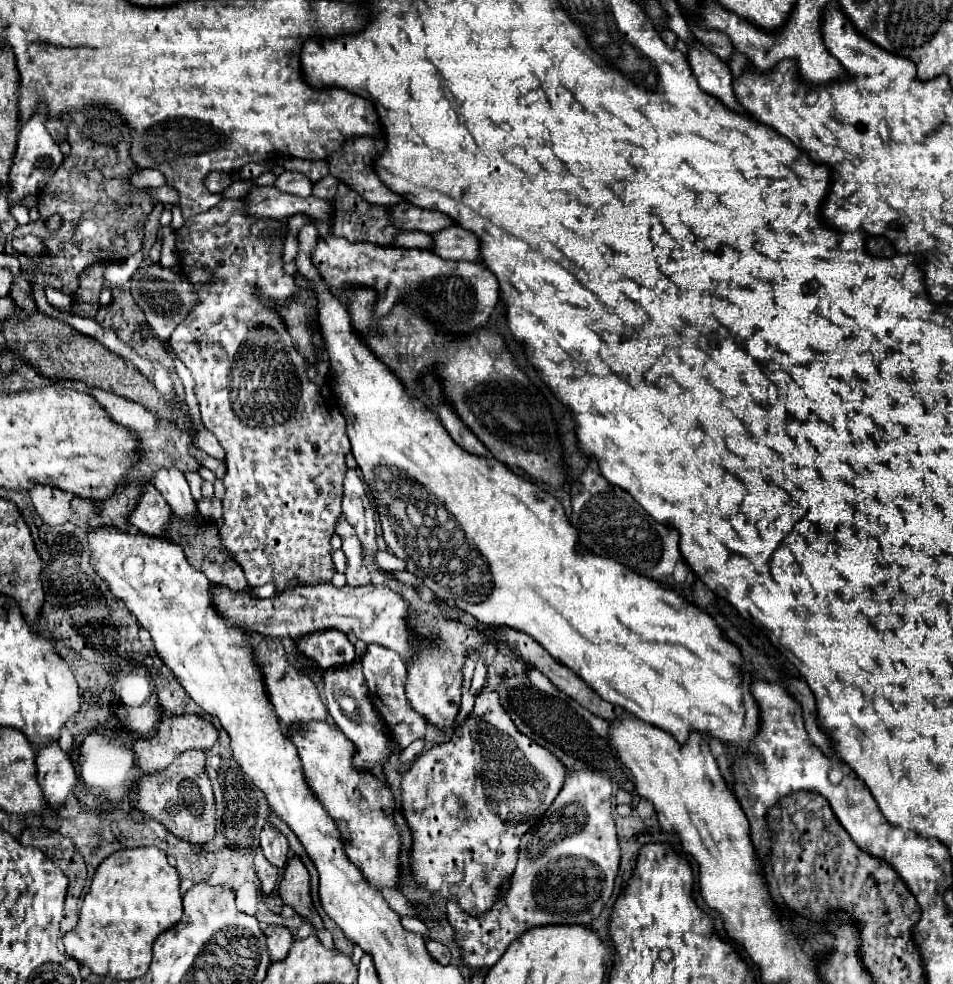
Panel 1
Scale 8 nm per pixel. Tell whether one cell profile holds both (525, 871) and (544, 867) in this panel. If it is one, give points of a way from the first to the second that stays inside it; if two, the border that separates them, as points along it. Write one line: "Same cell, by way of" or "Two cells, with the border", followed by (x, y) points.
Same cell, by way of (534, 869)

